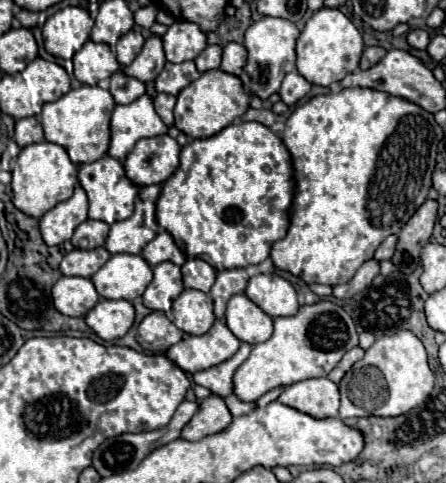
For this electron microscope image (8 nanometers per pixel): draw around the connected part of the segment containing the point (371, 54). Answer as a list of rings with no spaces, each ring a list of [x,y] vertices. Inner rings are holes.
[[[373,46],[373,48],[365,48],[359,68],[361,68],[361,70],[367,70],[369,66],[373,66],[373,62],[379,62],[383,56],[385,56],[385,50],[383,50],[383,48],[377,48],[377,46]]]

